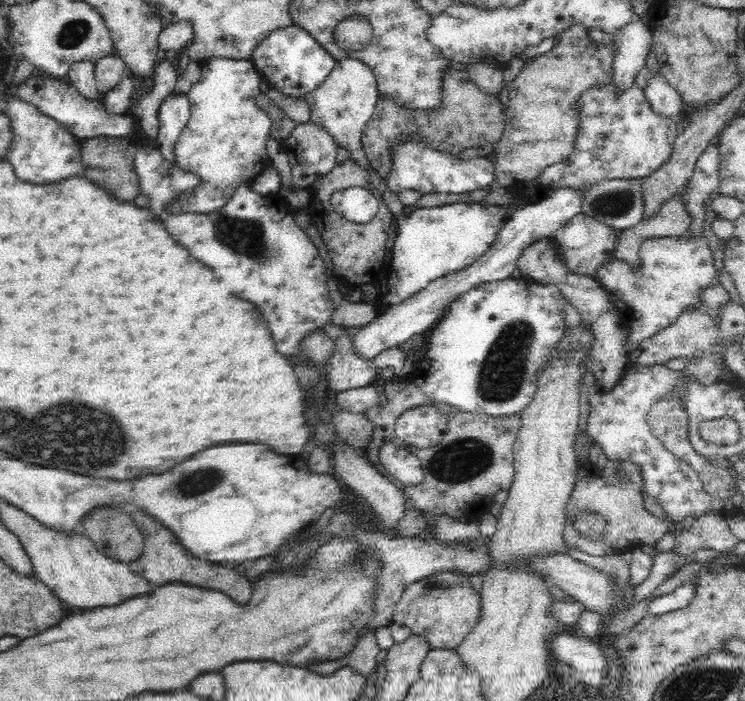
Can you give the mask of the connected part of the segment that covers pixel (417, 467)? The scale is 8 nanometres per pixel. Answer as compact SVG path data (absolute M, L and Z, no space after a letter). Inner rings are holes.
M394 443L381 445L379 459L384 473L402 485L416 486L424 480L426 472L418 457Z

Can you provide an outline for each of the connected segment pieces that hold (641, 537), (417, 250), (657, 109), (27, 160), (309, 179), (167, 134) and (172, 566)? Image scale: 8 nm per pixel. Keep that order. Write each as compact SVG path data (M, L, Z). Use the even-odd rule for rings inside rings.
M616 460L608 461L606 468L603 470L601 477L596 477L595 474L590 474L590 470L580 470L580 478L577 478L576 486L571 494L571 500L567 506L567 522L563 530L564 540L570 540L569 547L578 549L590 556L610 556L611 554L622 554L635 548L635 542L640 541L643 545L655 545L657 541L670 530L673 530L671 524L667 524L658 518L655 518L650 512L645 510L643 498L640 495L642 490L642 477L638 471L638 465L624 461L620 463ZM582 514L598 514L605 521L605 532L600 539L581 539L578 529L576 529L576 520Z
M454 203L435 207L416 207L398 215L394 250L389 261L392 280L386 307L401 304L426 288L431 281L472 266L495 240L496 232L510 220L511 212L498 205Z
M662 76L650 77L650 84L643 90L652 111L666 119L679 119L681 113L681 97Z
M16 98L8 100L8 108L3 113L9 118L13 134L13 141L9 144L10 152L7 152L5 158L14 166L18 178L32 184L46 184L70 178L74 174L82 174L82 141L70 134L63 124L42 114L34 105Z
M309 120L297 124L281 146L288 155L296 188L309 188L320 176L330 173L342 155L332 135Z
M172 92L163 100L162 104L160 104L157 115L158 147L164 152L163 158L174 167L176 166L176 156L170 154L170 152L190 116L190 104L187 94L174 94Z
M136 508L129 516L144 536L142 554L130 566L132 571L141 574L152 586L162 587L163 584L182 583L193 587L220 590L238 604L246 604L250 600L251 582L233 569L232 565L209 563L208 560L190 555L171 531L158 523L152 516L145 514L140 508Z

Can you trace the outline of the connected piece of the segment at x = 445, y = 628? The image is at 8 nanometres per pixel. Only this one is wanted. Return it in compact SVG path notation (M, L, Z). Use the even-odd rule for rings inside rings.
M440 572L408 584L396 604L394 622L404 624L413 635L422 637L431 649L455 649L466 640L473 625L480 620L481 593L466 576L456 572Z

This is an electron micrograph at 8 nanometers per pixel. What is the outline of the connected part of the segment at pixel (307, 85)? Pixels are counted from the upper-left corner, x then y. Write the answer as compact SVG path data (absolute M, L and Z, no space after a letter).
M292 24L274 30L260 42L251 61L258 74L286 96L304 97L320 87L335 67L335 59L322 49L302 28Z

